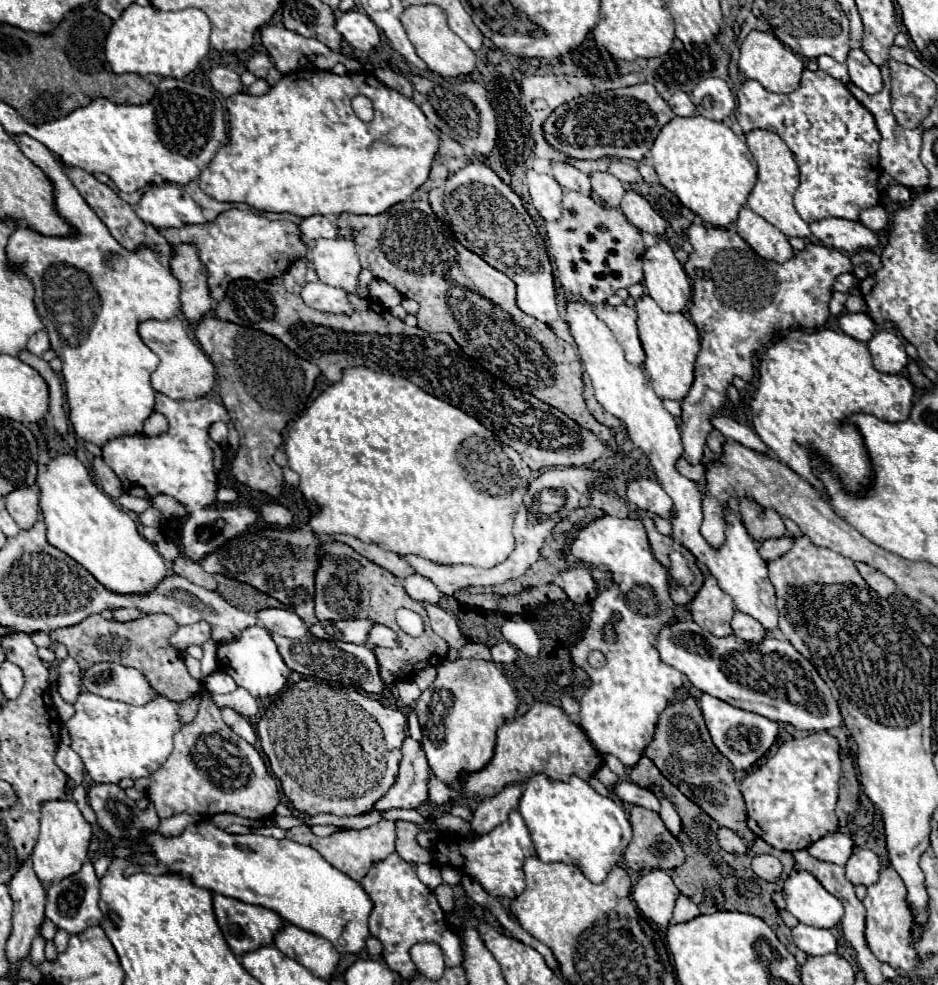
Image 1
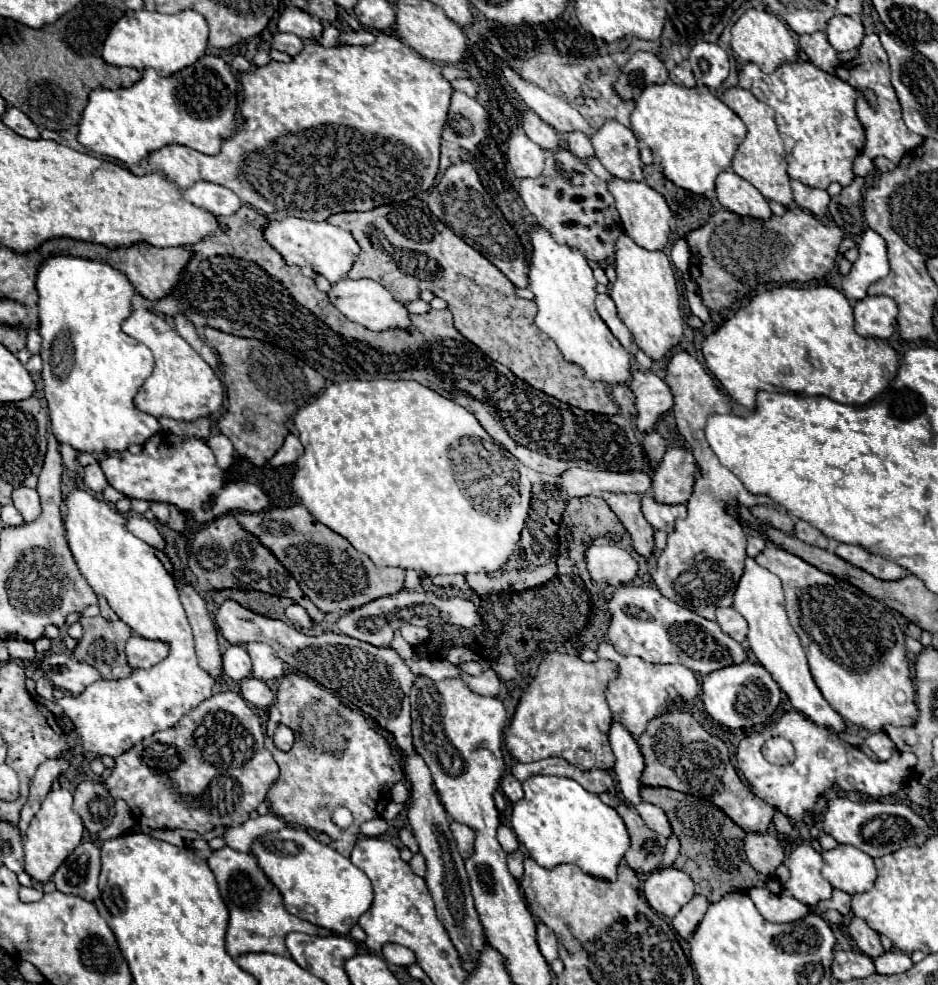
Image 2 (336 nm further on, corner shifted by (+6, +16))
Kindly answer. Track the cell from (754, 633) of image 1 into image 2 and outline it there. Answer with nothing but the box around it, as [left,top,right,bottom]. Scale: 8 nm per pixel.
[717,608,747,642]

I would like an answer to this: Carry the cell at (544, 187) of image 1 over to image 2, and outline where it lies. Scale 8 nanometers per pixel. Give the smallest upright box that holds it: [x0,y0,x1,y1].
[507,132,545,180]

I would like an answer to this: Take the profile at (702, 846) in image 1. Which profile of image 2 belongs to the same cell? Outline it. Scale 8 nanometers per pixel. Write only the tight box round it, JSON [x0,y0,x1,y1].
[641,786,781,904]

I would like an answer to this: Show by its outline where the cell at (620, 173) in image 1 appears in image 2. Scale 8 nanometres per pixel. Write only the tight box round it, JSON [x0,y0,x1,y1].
[503,68,593,136]

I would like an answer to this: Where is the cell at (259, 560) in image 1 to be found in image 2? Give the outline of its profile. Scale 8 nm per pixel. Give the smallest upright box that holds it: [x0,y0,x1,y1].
[187,514,325,622]

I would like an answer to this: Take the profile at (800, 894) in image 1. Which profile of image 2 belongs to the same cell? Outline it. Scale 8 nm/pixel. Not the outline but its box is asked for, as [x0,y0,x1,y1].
[783,846,833,908]

